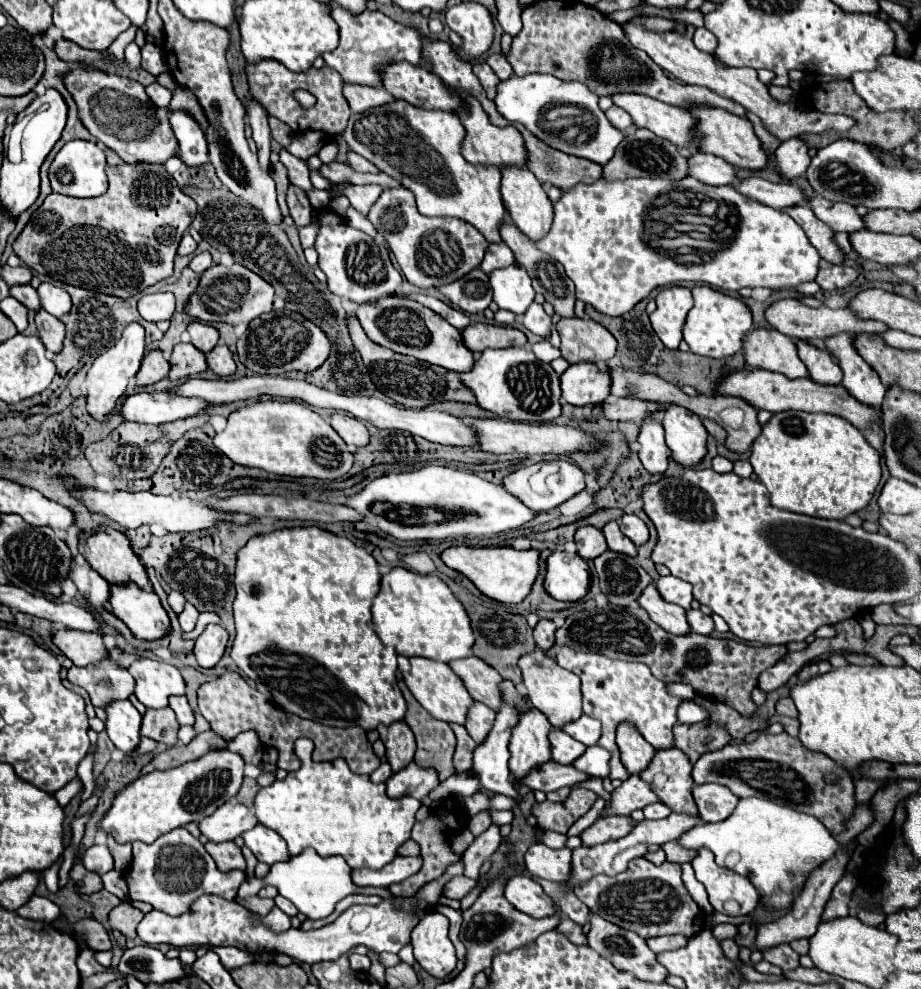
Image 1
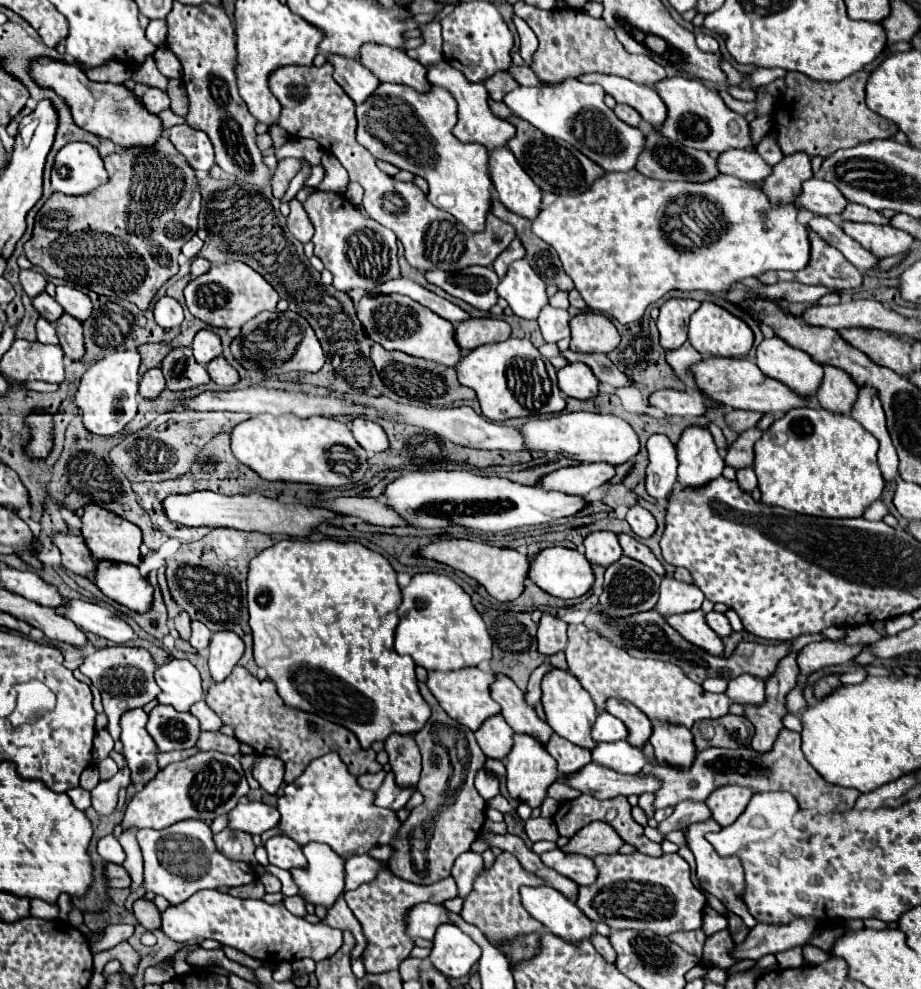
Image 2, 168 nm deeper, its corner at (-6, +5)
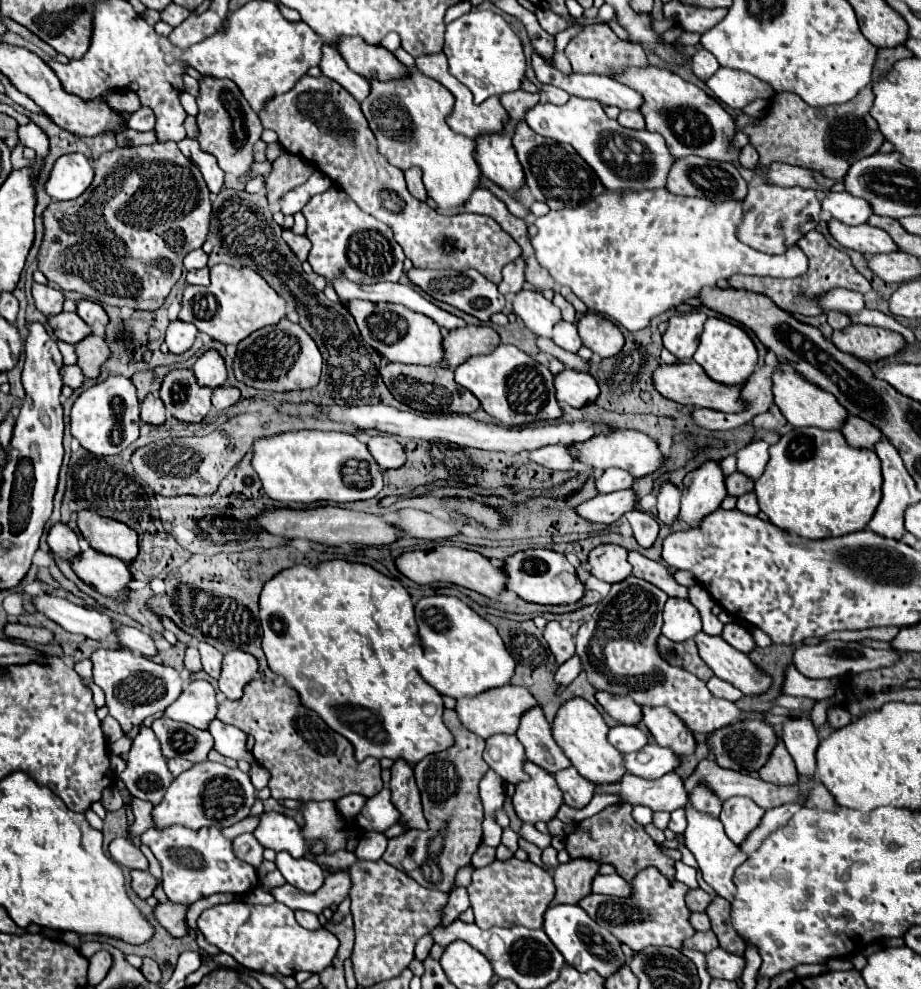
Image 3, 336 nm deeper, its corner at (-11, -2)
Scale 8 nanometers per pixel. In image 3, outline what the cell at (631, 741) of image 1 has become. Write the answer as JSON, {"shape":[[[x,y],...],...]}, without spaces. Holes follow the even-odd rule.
{"shape":[[[597,691],[595,693],[595,699],[599,701],[599,705],[613,717],[617,719],[619,723],[625,723],[625,725],[637,725],[643,715],[641,715],[641,707],[633,701],[633,699],[627,699],[627,697],[615,697],[607,691]]]}

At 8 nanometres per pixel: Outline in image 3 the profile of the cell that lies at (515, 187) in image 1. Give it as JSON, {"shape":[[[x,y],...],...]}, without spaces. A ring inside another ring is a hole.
{"shape":[[[485,133],[475,137],[475,161],[485,177],[503,187],[513,197],[525,185],[525,175],[511,137],[507,133]]]}

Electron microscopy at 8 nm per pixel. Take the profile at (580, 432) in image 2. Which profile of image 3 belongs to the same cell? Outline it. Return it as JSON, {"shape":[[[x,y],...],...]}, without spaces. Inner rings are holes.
{"shape":[[[631,429],[613,431],[609,435],[603,435],[603,433],[595,435],[593,439],[585,441],[585,443],[571,445],[571,451],[579,459],[579,463],[585,463],[585,465],[589,465],[593,469],[619,467],[619,469],[629,471],[635,477],[647,477],[647,475],[659,471],[663,467],[663,463],[665,463],[665,455],[659,449],[657,441],[653,441],[649,435],[645,435],[641,431],[631,431]]]}

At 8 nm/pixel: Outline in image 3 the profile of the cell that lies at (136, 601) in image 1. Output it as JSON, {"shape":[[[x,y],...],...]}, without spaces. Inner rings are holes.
{"shape":[[[85,547],[75,559],[71,559],[71,569],[79,579],[95,587],[99,593],[119,601],[127,597],[131,573],[121,559],[97,553],[93,547]]]}

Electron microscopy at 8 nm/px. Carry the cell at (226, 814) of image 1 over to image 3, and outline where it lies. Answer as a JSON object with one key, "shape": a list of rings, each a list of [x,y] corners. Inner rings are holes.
{"shape":[[[265,813],[253,835],[263,847],[277,853],[287,851],[295,859],[301,859],[309,851],[301,827],[295,823],[295,819],[281,813]]]}

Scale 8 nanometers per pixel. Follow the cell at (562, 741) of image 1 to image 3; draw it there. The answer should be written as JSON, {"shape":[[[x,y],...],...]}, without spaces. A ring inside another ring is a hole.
{"shape":[[[575,767],[555,773],[555,779],[563,793],[565,805],[569,805],[573,809],[583,809],[585,805],[589,805],[593,793],[595,793],[595,787],[587,779],[583,779]]]}

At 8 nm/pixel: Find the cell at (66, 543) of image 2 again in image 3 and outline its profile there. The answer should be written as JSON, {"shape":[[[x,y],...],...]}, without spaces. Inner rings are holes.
{"shape":[[[55,523],[49,529],[49,533],[47,533],[47,545],[51,547],[51,551],[55,555],[59,555],[63,559],[73,559],[81,551],[77,535],[65,523]]]}

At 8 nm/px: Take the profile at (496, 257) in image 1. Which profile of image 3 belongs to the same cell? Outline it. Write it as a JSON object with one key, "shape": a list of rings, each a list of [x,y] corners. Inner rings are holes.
{"shape":[[[521,257],[515,259],[515,261],[511,261],[511,263],[507,263],[503,267],[503,281],[499,285],[499,291],[503,295],[513,295],[513,293],[521,291],[521,285],[525,283],[523,271],[525,271],[525,263],[523,263]]]}

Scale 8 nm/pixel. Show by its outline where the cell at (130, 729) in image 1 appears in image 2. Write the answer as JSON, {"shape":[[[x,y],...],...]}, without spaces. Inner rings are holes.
{"shape":[[[142,708],[124,712],[120,720],[122,728],[120,740],[124,744],[122,754],[128,760],[134,784],[146,784],[158,772],[156,754],[154,754],[156,744],[152,736],[146,732],[146,720],[148,714]]]}

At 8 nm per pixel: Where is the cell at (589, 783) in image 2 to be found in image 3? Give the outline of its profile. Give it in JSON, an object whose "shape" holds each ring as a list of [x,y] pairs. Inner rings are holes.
{"shape":[[[631,773],[619,783],[601,785],[601,793],[619,793],[621,801],[631,805],[647,805],[653,811],[675,811],[689,805],[689,793],[677,773],[667,773],[661,779],[639,779]]]}

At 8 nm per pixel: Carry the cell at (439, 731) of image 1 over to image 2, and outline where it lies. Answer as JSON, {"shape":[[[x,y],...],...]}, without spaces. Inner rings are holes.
{"shape":[[[418,682],[418,688],[432,708],[430,720],[414,734],[422,752],[422,774],[416,788],[424,794],[424,804],[416,806],[400,826],[400,832],[392,842],[396,852],[388,864],[394,876],[426,886],[450,876],[454,860],[462,852],[470,850],[484,826],[486,802],[474,788],[474,776],[484,766],[486,756],[482,756],[482,750],[474,740],[474,732],[452,720],[434,700],[424,682]]]}

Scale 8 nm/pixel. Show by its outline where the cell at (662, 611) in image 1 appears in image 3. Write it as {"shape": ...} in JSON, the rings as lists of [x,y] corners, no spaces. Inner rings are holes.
{"shape":[[[703,631],[695,635],[699,655],[713,669],[713,673],[735,685],[743,695],[763,695],[773,685],[771,675],[763,673],[745,653],[731,647],[721,637],[705,635]]]}

